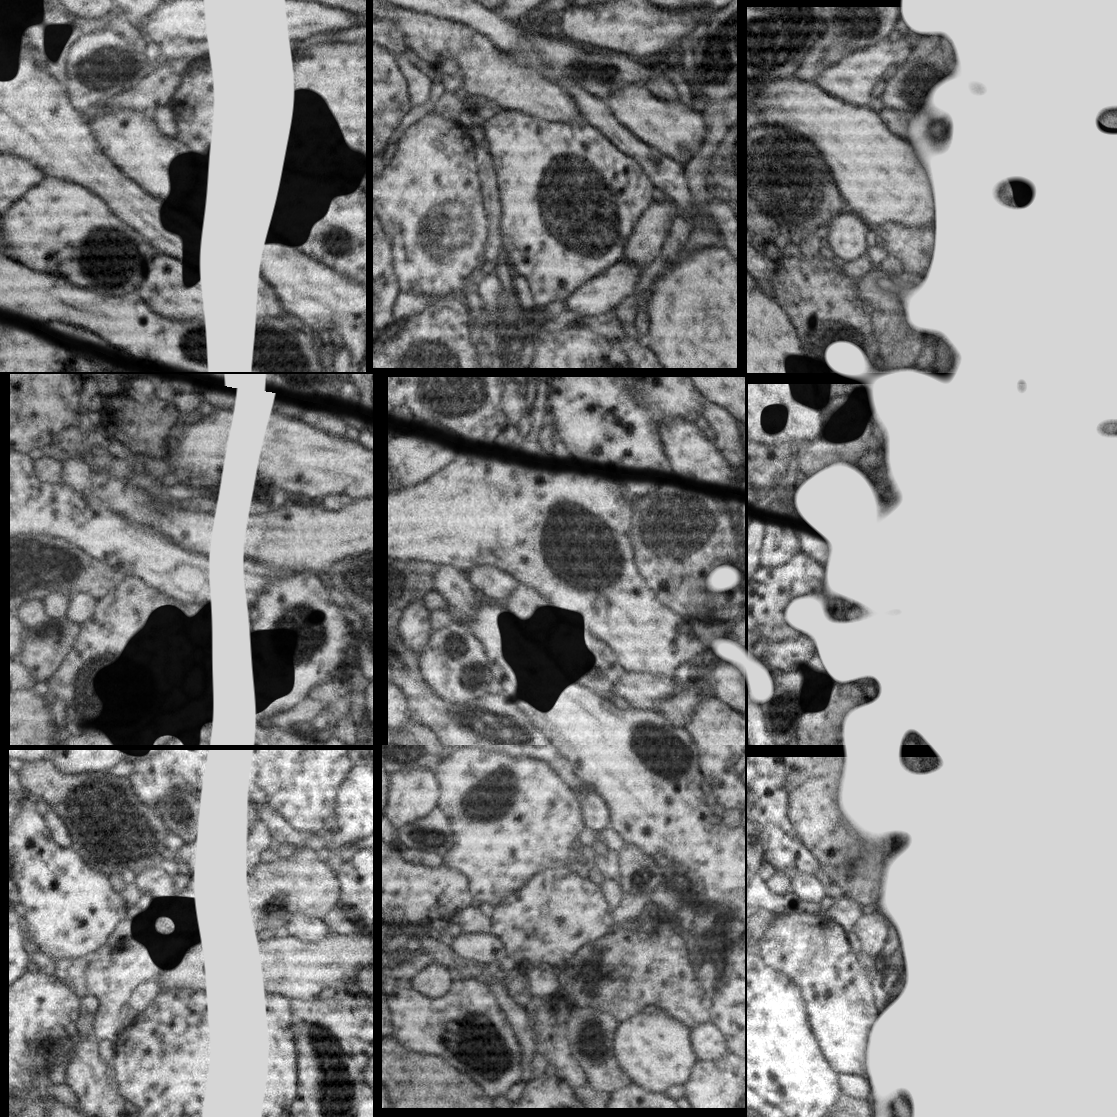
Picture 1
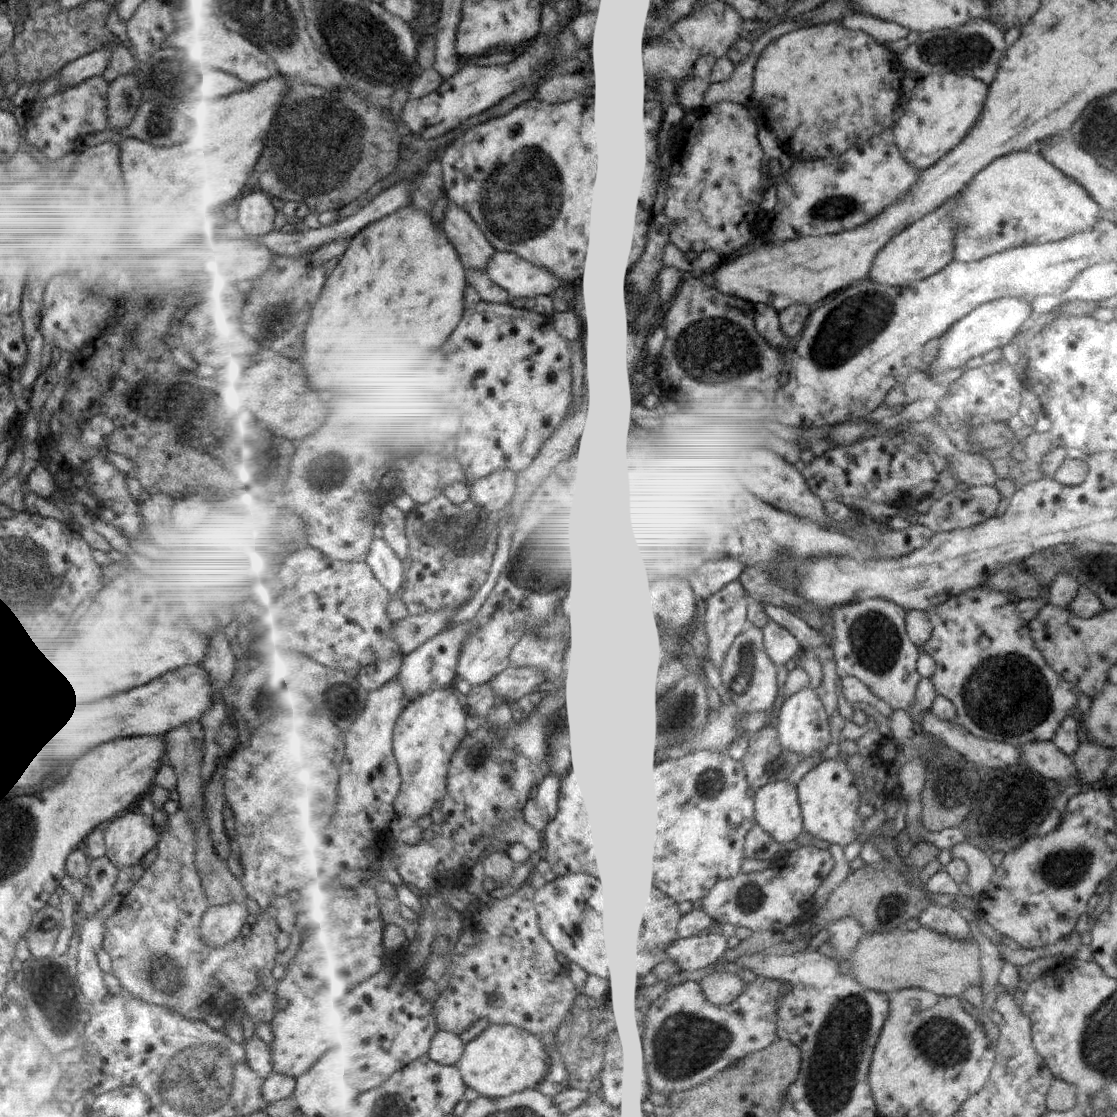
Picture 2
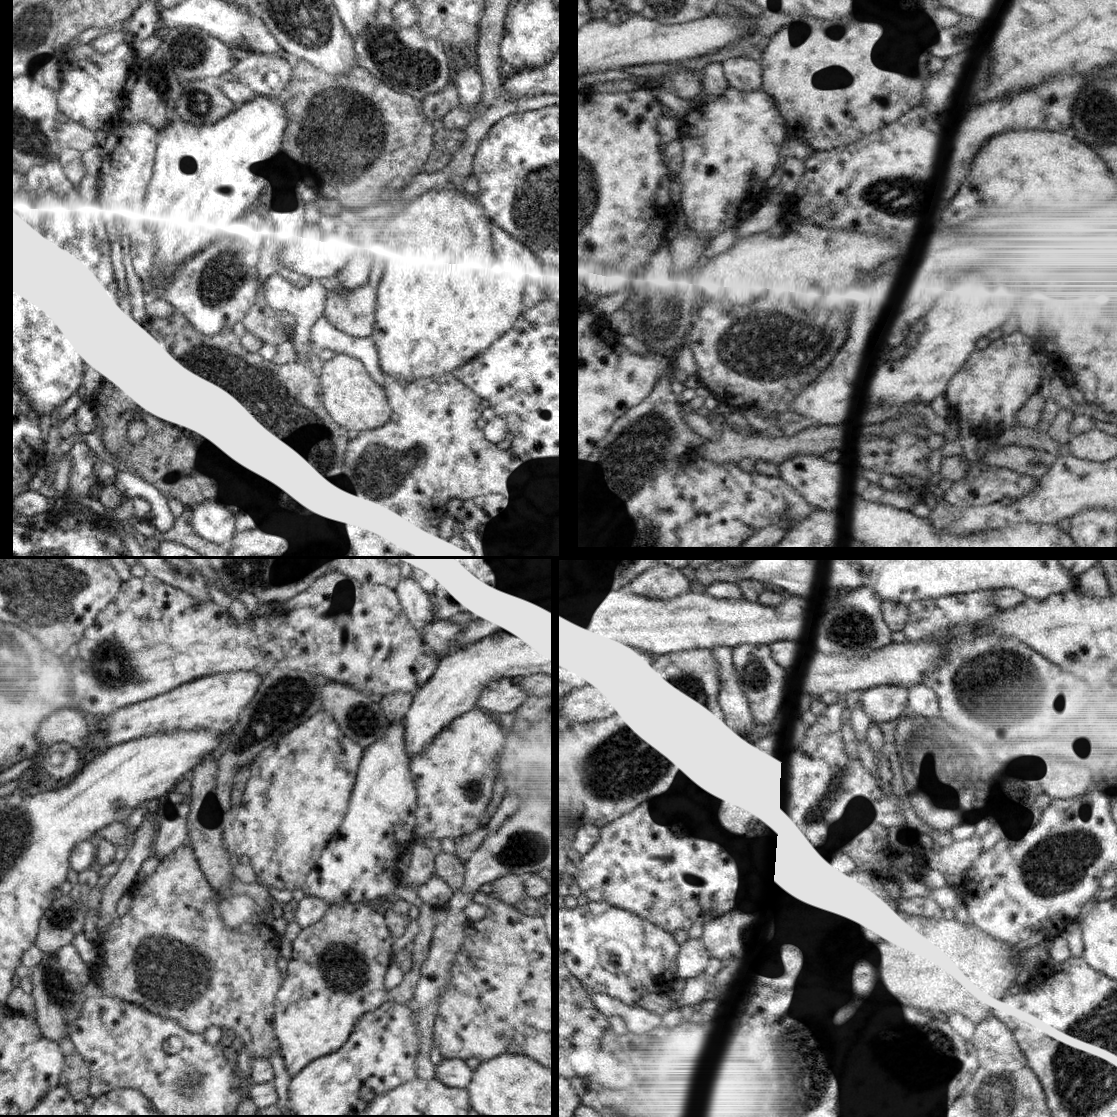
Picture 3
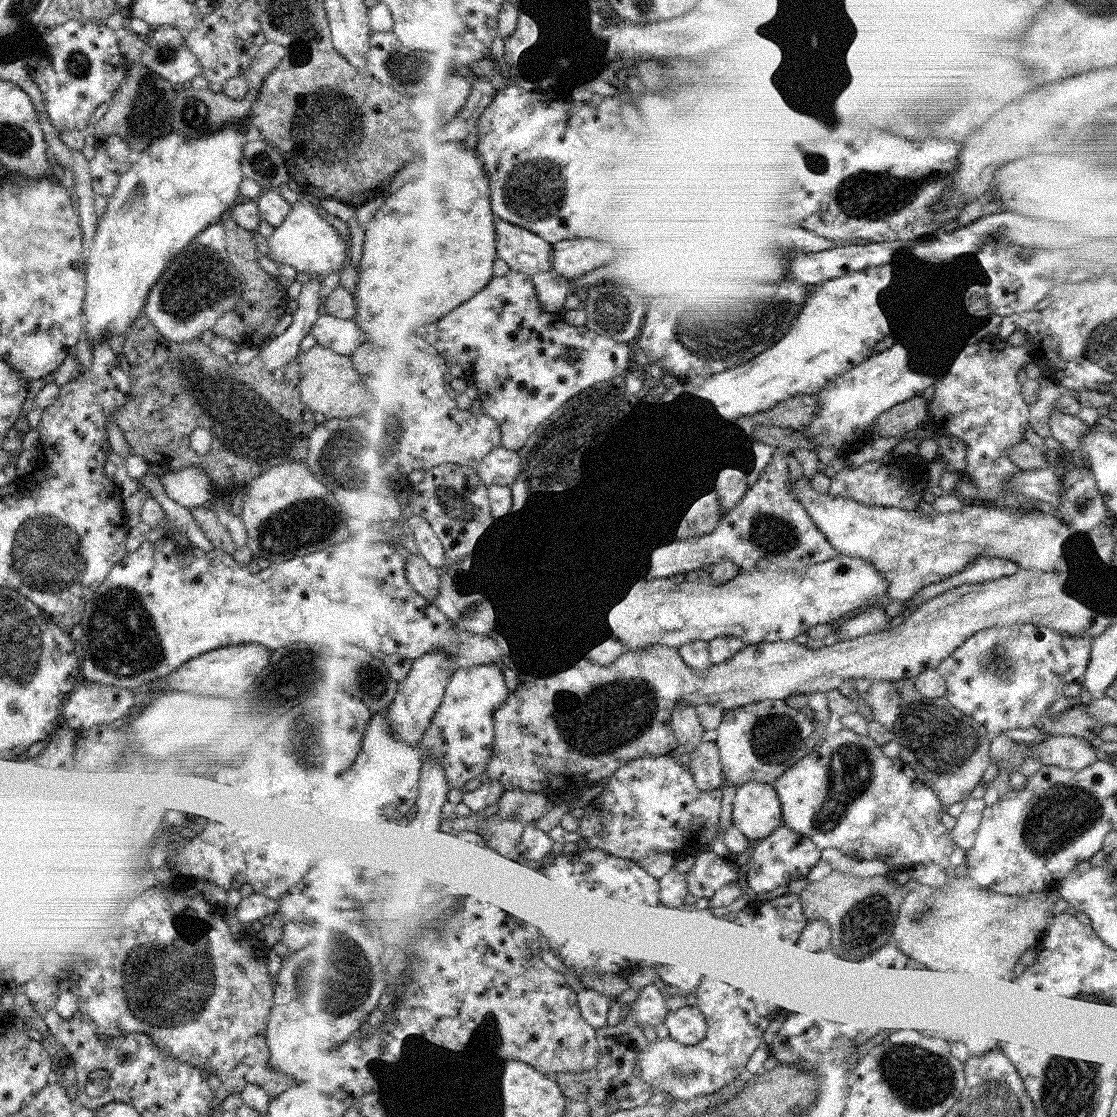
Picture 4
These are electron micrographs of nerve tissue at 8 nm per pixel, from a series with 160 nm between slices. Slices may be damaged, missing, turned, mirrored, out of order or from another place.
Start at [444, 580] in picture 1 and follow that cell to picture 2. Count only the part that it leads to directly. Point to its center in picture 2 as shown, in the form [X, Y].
[726, 615]

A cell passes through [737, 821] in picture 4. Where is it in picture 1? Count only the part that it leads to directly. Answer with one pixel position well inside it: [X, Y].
[413, 794]

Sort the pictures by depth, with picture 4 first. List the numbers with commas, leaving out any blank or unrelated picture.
4, 3, 2, 1

